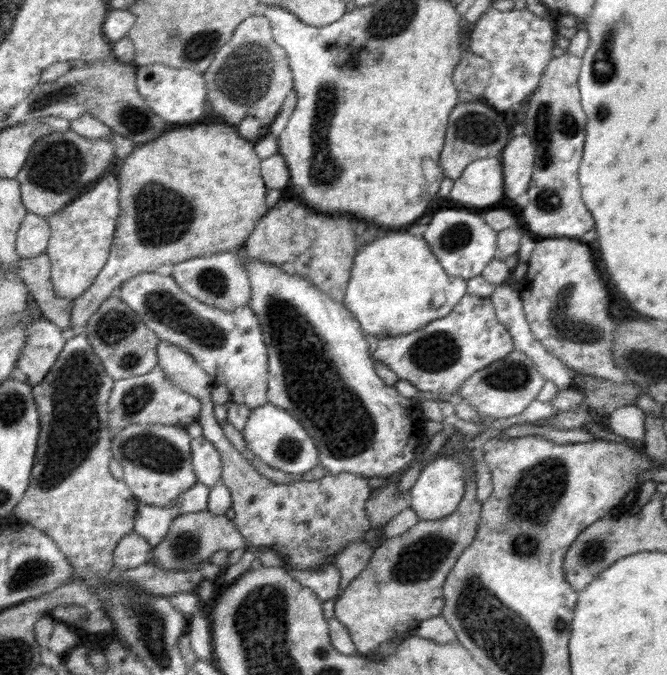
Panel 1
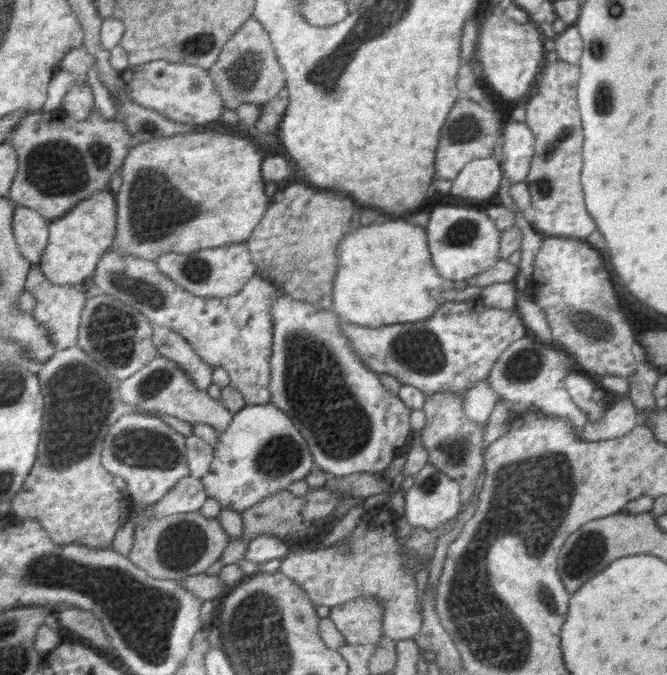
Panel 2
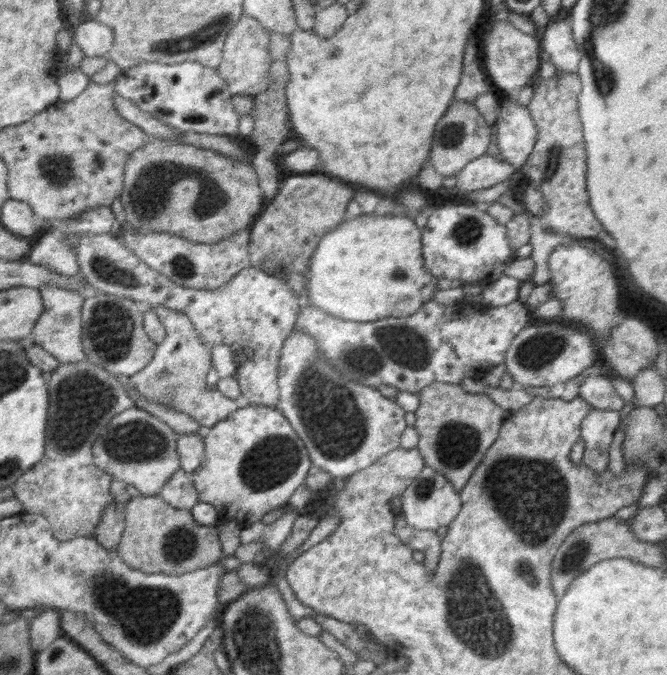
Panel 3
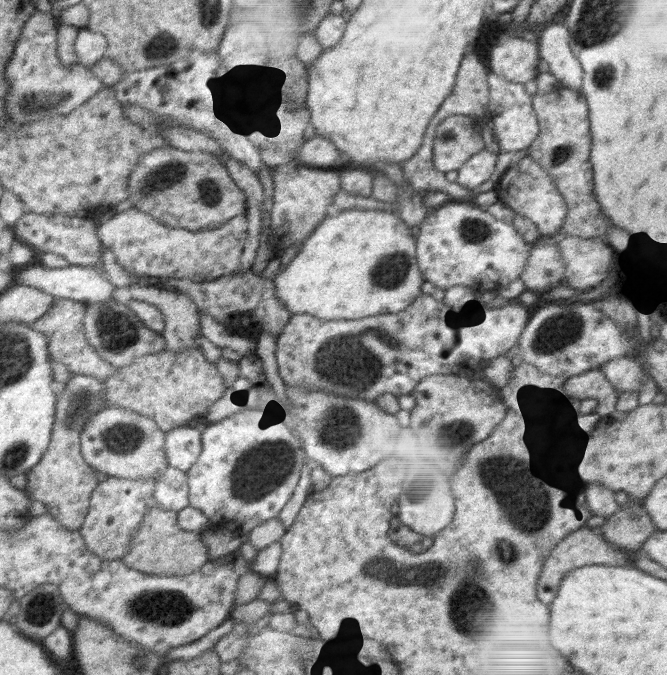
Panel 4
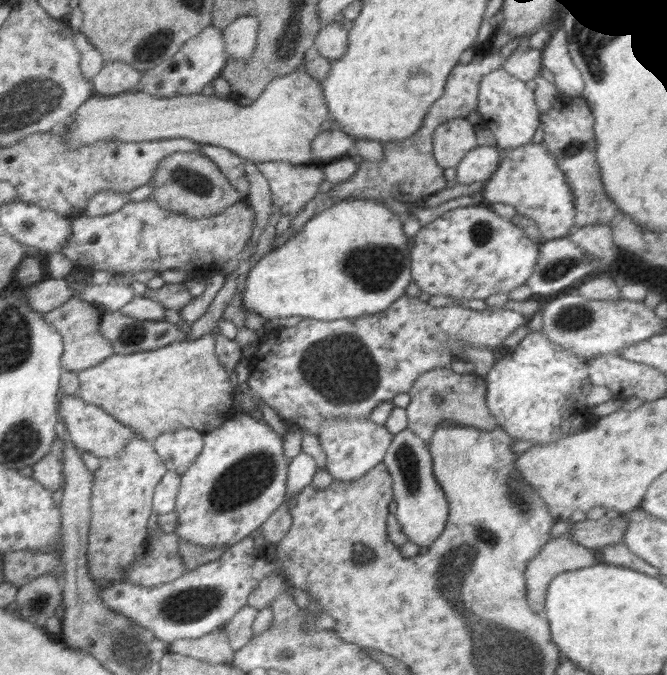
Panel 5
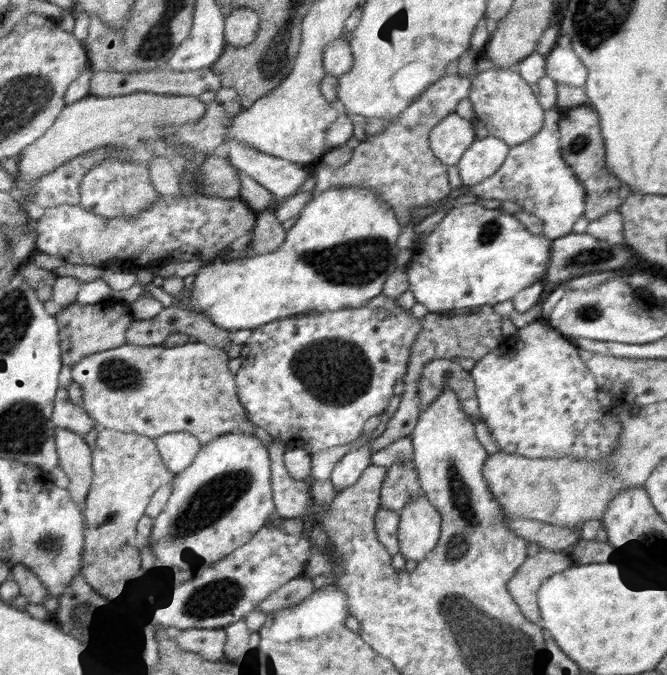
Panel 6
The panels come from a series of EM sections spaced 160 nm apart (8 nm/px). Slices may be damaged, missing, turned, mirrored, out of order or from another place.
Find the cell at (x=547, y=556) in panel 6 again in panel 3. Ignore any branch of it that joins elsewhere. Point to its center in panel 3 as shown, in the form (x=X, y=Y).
(x=608, y=539)

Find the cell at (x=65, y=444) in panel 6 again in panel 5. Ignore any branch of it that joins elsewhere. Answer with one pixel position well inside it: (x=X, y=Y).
(x=133, y=653)

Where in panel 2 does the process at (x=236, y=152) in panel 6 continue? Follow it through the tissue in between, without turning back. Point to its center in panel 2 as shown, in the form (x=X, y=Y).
(x=294, y=248)

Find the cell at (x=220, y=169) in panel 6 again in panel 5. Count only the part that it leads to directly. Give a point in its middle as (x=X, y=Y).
(x=188, y=184)

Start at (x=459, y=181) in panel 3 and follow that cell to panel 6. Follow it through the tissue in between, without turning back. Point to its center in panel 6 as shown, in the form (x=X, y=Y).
(x=486, y=156)

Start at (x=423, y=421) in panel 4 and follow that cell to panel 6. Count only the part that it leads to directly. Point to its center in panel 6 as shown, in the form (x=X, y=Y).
(x=440, y=374)

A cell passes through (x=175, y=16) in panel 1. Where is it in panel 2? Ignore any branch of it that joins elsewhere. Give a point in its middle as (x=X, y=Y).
(x=184, y=11)

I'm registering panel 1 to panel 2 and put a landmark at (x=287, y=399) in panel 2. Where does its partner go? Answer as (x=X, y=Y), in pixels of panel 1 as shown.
(x=287, y=399)

